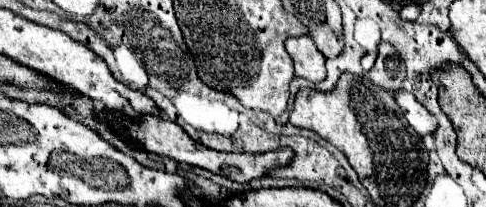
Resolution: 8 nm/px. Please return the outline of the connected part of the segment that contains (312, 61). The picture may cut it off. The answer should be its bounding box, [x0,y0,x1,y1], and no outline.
[285,35,325,83]

